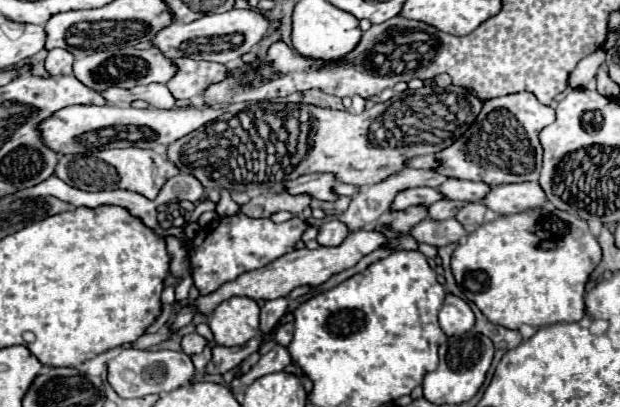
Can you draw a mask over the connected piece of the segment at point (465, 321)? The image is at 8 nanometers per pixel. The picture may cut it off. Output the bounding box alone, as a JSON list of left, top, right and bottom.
[439,294,475,336]

